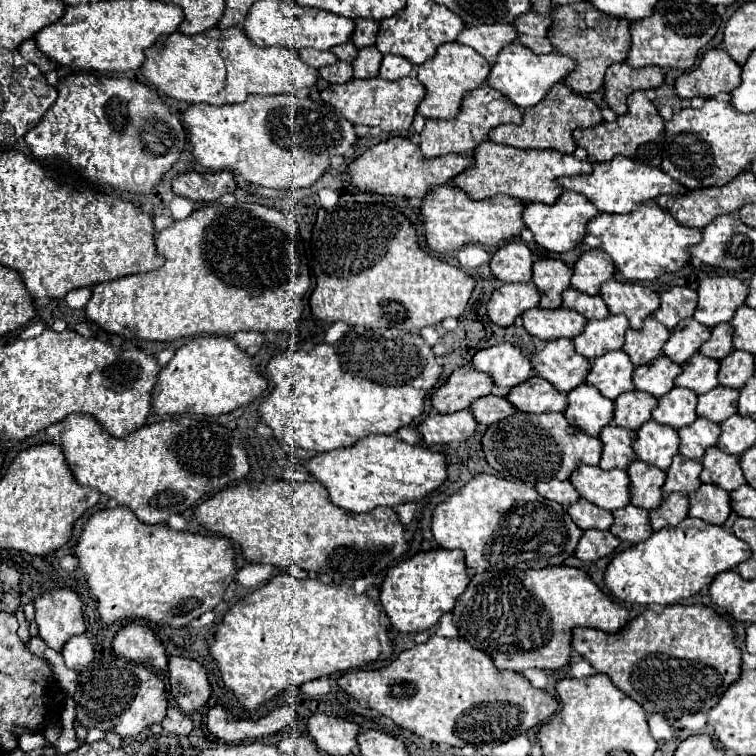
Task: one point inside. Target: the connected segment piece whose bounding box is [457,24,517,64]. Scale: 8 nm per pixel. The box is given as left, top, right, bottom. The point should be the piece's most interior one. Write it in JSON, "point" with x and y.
{"point":[487,40]}

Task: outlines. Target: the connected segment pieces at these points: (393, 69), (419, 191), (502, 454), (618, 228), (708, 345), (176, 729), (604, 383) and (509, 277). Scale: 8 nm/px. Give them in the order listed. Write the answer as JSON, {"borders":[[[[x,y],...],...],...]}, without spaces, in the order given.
{"borders":[[[[387,54],[383,56],[383,62],[381,62],[381,78],[385,80],[399,80],[399,78],[405,78],[409,76],[409,72],[413,70],[413,64],[403,58],[403,56],[395,56],[395,54]]],[[[395,136],[373,144],[361,156],[357,156],[345,170],[349,182],[363,190],[375,194],[389,194],[389,196],[407,196],[407,198],[423,198],[431,186],[447,184],[453,176],[463,172],[465,168],[473,166],[473,158],[469,154],[445,154],[441,158],[423,158],[419,146],[407,138]]],[[[515,412],[509,418],[491,424],[481,438],[481,446],[493,470],[529,486],[535,486],[539,480],[567,480],[569,474],[581,464],[597,466],[603,448],[599,438],[587,436],[585,432],[571,426],[561,412]]],[[[641,206],[633,214],[599,214],[587,222],[587,234],[601,240],[601,250],[611,256],[615,270],[627,280],[653,280],[661,272],[675,272],[689,262],[689,246],[701,242],[699,228],[687,228],[655,206]]],[[[723,322],[721,326],[713,326],[711,328],[711,338],[701,346],[701,354],[703,356],[709,356],[709,358],[715,358],[715,360],[721,360],[725,358],[731,350],[733,350],[733,344],[731,344],[731,324]]],[[[169,706],[169,708],[167,708],[167,718],[165,718],[165,722],[163,722],[161,726],[163,726],[165,732],[169,732],[169,734],[189,736],[189,732],[193,730],[193,720],[191,720],[191,716],[183,714],[179,708]]],[[[609,352],[593,360],[591,370],[587,374],[587,384],[595,386],[605,398],[615,400],[619,394],[633,390],[631,372],[635,366],[631,364],[625,352]]],[[[507,242],[491,256],[491,272],[501,282],[529,282],[531,280],[531,250],[523,242]]]]}

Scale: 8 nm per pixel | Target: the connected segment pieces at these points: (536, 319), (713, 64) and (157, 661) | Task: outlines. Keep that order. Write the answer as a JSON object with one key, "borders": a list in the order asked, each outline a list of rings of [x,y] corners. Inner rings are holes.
{"borders":[[[[539,306],[521,314],[521,318],[523,318],[525,330],[543,342],[547,342],[551,338],[573,338],[573,336],[581,334],[581,330],[587,322],[575,310],[567,310],[567,308],[545,310]]],[[[725,50],[703,52],[697,68],[683,72],[675,80],[679,98],[715,98],[719,92],[731,92],[739,86],[741,66]]],[[[129,624],[117,632],[113,638],[113,650],[117,656],[127,660],[137,660],[151,670],[165,670],[167,668],[167,654],[165,646],[159,638],[147,628],[139,624]]]]}

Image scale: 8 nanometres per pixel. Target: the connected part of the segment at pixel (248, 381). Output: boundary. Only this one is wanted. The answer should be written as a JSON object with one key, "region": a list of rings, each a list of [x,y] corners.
{"region":[[[197,336],[183,344],[161,370],[151,392],[151,408],[159,416],[219,416],[249,404],[265,388],[267,380],[253,368],[251,356],[243,354],[229,336]]]}

